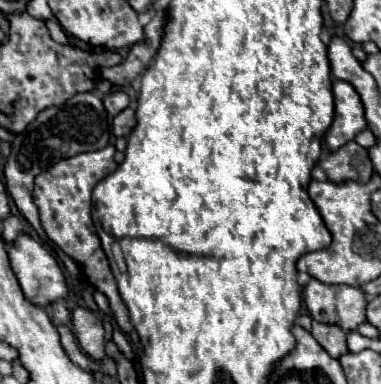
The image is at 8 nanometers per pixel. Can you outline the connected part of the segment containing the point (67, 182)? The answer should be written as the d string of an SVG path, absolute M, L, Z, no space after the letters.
M109 144L97 152L85 152L85 154L77 154L71 158L63 158L61 162L57 162L55 166L51 166L49 170L45 170L43 174L39 174L35 178L33 200L35 200L35 206L39 208L41 224L43 224L43 230L47 232L49 240L53 240L67 256L71 256L83 268L87 280L107 296L109 308L111 308L119 328L125 334L129 334L133 330L133 326L129 322L129 312L117 292L117 284L113 280L109 260L101 248L101 240L95 234L95 226L91 220L91 204L93 204L91 192L99 180L103 180L107 174L111 174L117 168L113 154L115 154L115 146Z

